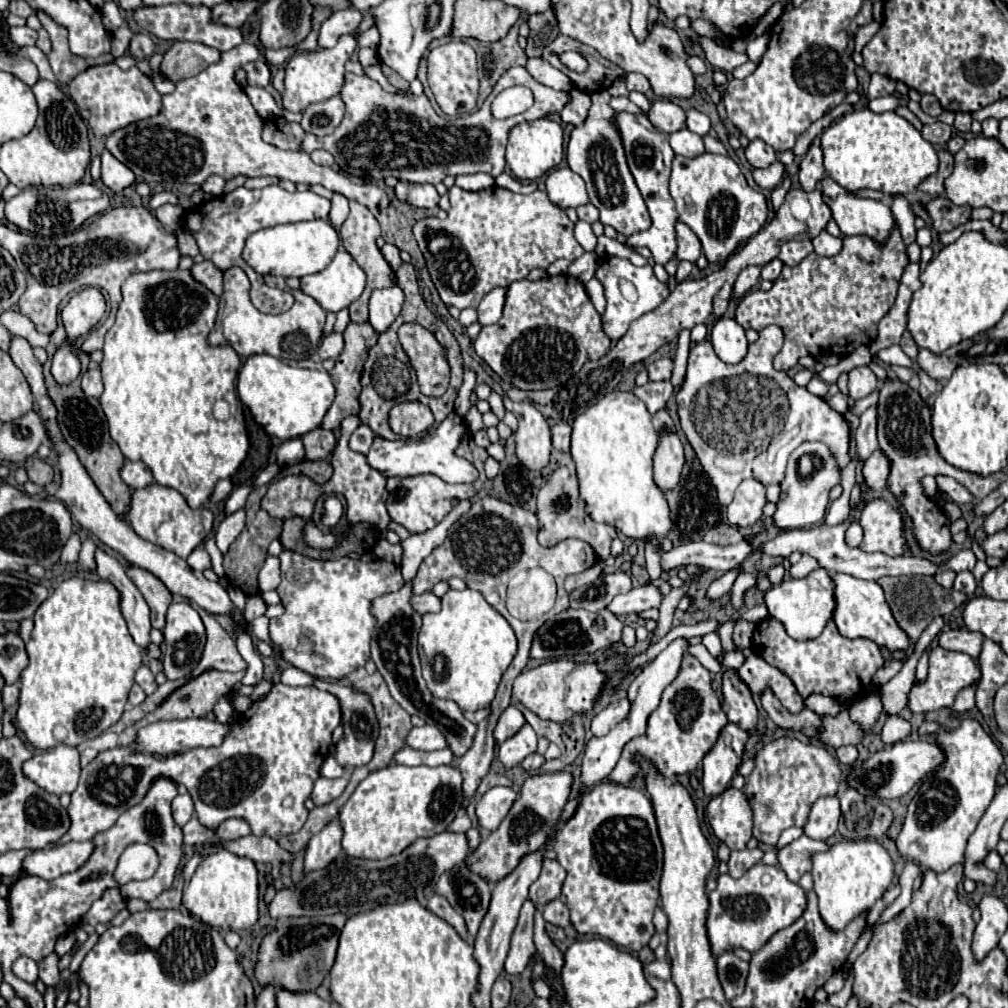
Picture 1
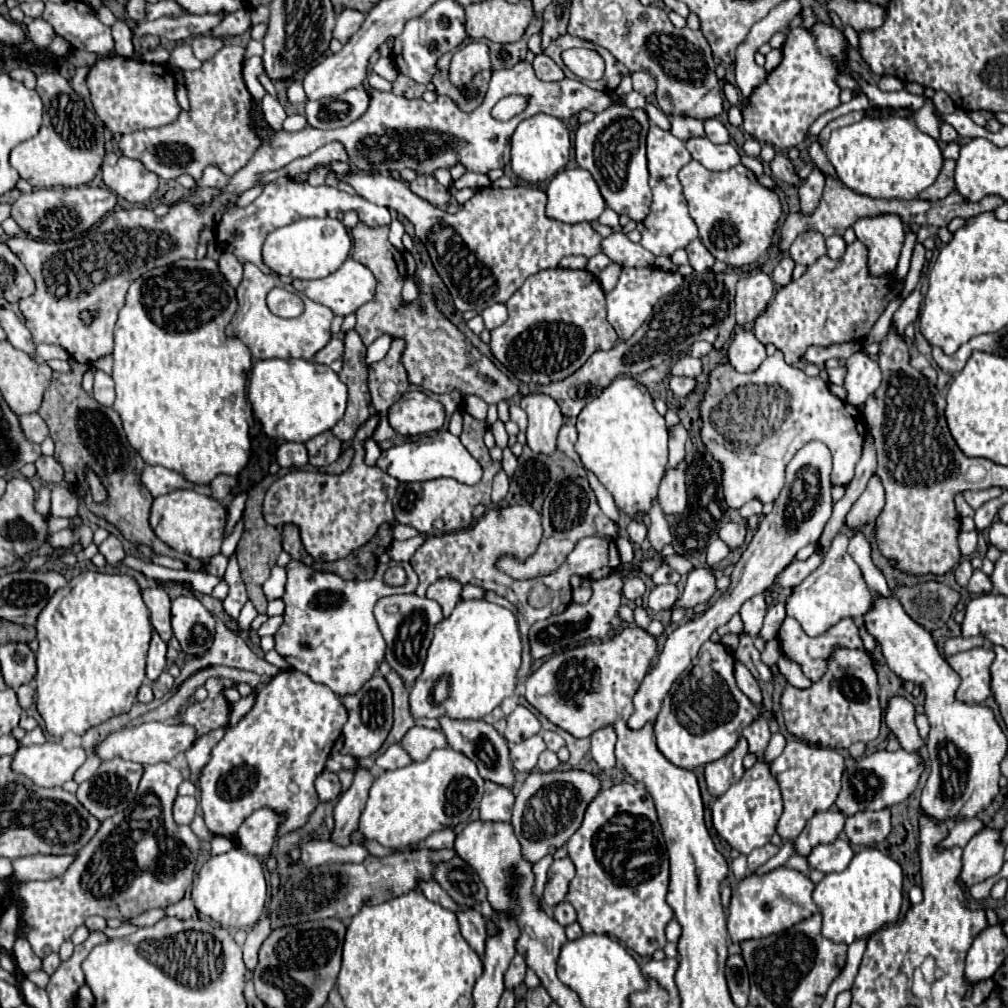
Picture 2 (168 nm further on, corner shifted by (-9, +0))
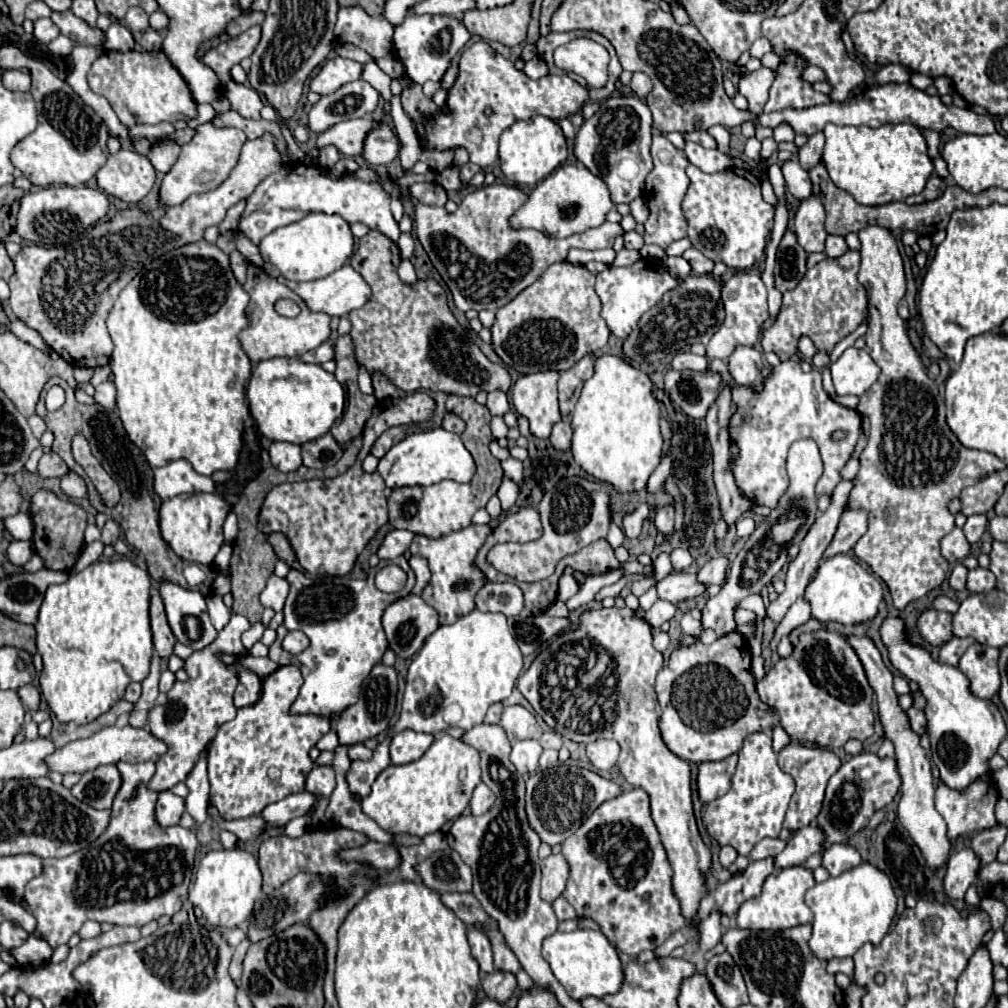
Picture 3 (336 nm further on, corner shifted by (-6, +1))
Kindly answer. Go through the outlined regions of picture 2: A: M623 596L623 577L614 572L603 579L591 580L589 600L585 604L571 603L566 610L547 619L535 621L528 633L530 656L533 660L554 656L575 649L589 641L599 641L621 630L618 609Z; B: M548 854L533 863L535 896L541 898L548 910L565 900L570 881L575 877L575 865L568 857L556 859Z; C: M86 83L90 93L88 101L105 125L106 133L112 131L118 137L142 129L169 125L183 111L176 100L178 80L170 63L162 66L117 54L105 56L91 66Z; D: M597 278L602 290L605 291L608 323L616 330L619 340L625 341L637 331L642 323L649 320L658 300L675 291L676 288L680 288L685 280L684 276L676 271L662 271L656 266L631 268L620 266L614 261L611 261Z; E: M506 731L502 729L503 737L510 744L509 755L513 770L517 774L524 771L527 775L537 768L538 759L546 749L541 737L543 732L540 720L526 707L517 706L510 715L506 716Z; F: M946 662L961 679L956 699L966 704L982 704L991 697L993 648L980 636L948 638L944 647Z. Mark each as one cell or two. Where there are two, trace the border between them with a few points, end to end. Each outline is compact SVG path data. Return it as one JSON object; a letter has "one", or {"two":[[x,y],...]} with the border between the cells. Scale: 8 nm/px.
{"A":"one","B":{"two":[[555,860],[547,868],[541,897]]},"C":"one","D":{"two":[[623,266],[617,281],[605,293]]},"E":{"two":[[540,734],[537,733],[523,738],[510,745]]},"F":{"two":[[986,645],[974,646],[945,657]]}}

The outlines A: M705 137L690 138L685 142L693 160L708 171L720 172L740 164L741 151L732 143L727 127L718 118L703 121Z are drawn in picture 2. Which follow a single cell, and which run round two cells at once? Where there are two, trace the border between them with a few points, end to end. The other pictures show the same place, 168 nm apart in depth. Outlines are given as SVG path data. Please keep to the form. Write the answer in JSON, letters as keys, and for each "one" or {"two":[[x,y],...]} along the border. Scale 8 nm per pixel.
{"A":{"two":[[705,136],[713,142],[731,143]]}}

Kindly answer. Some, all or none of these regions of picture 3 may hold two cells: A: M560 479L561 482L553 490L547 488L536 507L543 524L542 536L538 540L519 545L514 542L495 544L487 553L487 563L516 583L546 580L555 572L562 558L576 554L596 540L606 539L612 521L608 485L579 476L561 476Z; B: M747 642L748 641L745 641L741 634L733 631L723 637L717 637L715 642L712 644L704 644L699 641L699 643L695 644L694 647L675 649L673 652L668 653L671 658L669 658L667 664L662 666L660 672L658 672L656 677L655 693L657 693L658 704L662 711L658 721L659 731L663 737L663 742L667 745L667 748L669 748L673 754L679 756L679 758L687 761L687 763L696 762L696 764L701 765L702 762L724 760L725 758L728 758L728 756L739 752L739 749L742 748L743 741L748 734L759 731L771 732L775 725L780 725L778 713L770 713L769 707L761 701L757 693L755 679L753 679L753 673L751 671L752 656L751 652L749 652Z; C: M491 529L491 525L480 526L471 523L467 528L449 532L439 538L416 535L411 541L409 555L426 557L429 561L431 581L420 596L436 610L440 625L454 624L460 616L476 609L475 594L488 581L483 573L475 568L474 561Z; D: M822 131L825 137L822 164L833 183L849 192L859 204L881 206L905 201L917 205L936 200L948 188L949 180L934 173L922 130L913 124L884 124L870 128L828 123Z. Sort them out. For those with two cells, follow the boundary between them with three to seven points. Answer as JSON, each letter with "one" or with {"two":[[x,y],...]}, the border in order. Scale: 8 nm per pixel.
{"A":"one","B":"one","C":"one","D":{"two":[[933,172],[926,180],[922,190],[909,195],[903,200]]}}

